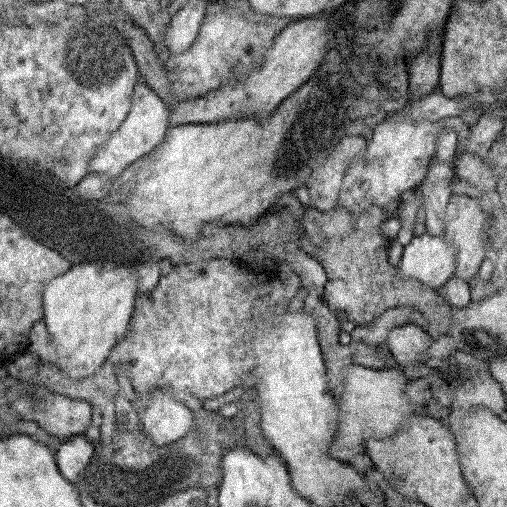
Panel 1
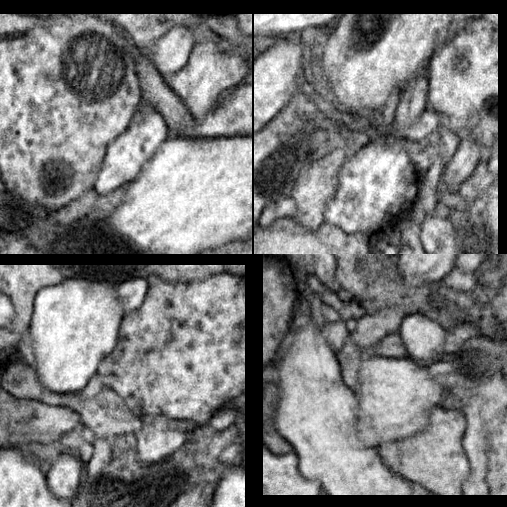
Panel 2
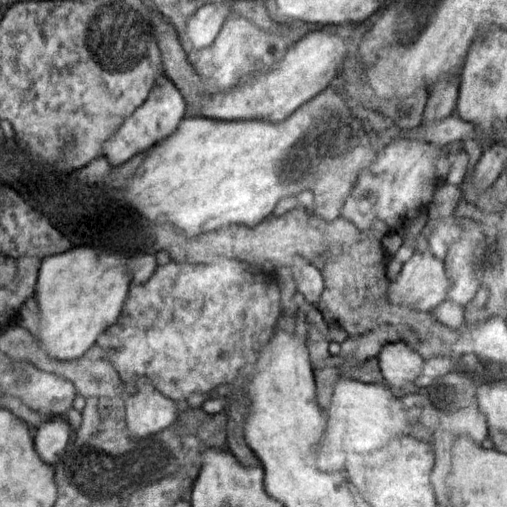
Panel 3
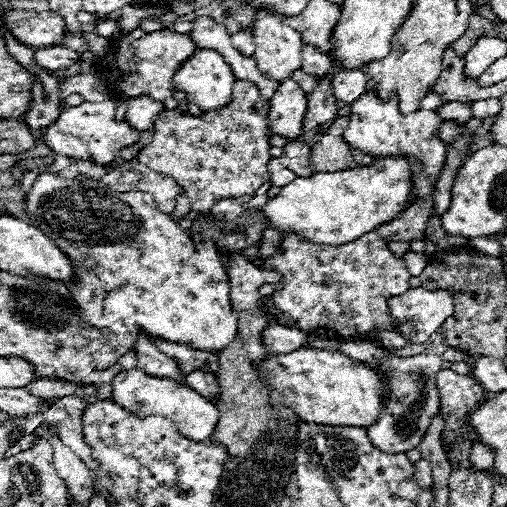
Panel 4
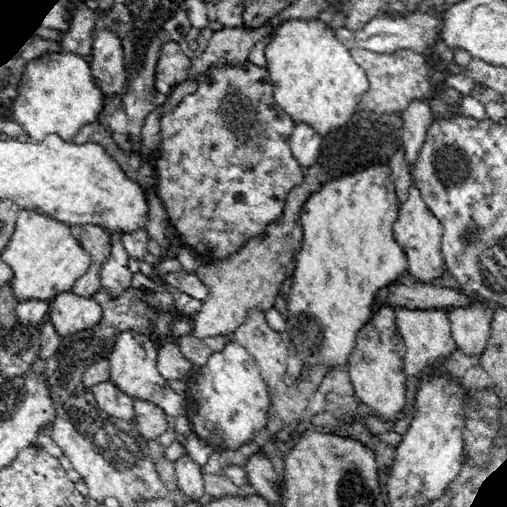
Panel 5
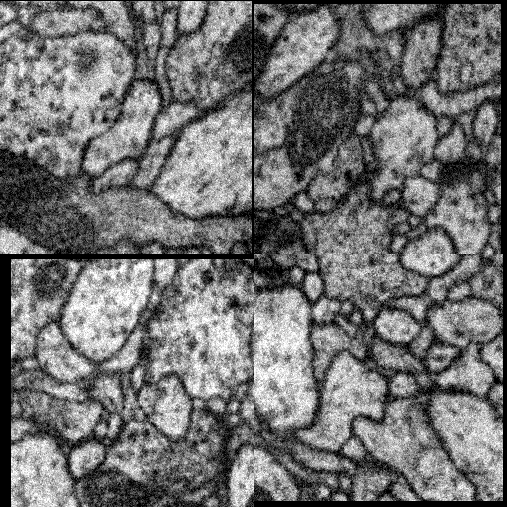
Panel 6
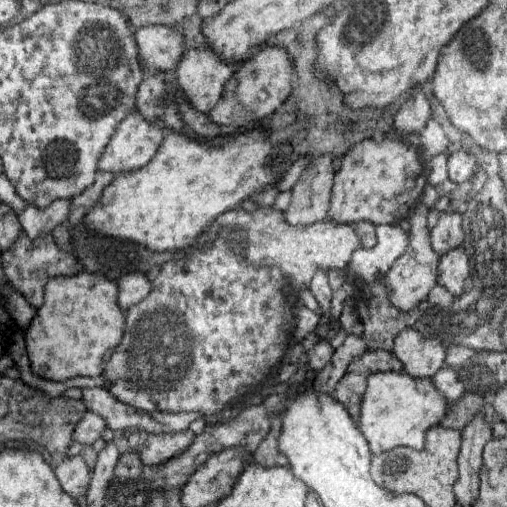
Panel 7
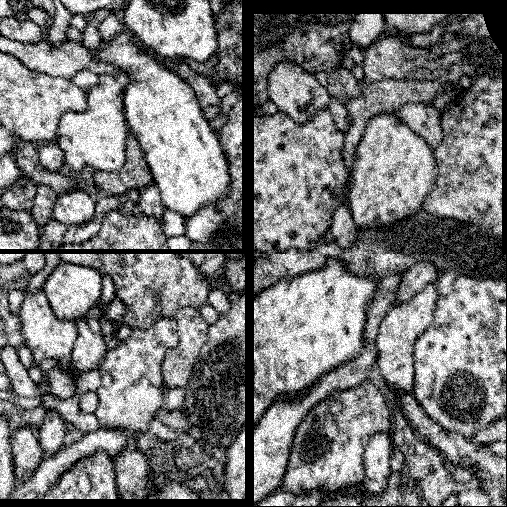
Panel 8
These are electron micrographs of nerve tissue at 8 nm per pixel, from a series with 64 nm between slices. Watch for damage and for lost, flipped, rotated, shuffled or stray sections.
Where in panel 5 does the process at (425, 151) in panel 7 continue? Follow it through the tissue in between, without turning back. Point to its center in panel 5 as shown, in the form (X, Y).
(237, 474)

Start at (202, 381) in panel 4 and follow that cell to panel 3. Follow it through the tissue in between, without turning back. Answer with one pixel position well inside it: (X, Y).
(95, 173)

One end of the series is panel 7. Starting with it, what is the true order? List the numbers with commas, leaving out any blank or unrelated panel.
7, 5, 2, 3, 1, 8, 6, 4

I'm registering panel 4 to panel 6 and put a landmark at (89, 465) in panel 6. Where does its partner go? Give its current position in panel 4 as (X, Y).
(501, 372)

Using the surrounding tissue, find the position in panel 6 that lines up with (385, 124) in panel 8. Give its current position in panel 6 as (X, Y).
(93, 359)

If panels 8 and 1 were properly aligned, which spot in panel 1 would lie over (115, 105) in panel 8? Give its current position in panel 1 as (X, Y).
(336, 426)

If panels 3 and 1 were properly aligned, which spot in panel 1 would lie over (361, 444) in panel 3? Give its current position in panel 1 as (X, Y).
(381, 431)

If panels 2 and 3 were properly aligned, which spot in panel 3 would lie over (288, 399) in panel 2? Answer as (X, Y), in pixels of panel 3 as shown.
(261, 414)

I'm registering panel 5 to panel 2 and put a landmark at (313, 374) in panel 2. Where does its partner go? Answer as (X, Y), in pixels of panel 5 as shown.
(119, 205)

